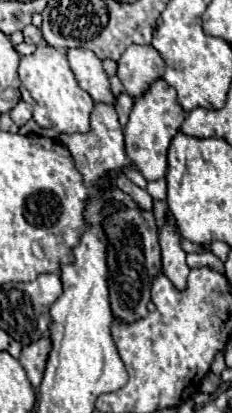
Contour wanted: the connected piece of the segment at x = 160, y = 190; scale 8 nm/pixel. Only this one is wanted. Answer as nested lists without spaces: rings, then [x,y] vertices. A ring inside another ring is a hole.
[[[156,179],[156,181],[150,181],[146,191],[152,195],[152,199],[156,201],[162,201],[166,199],[166,179]]]

